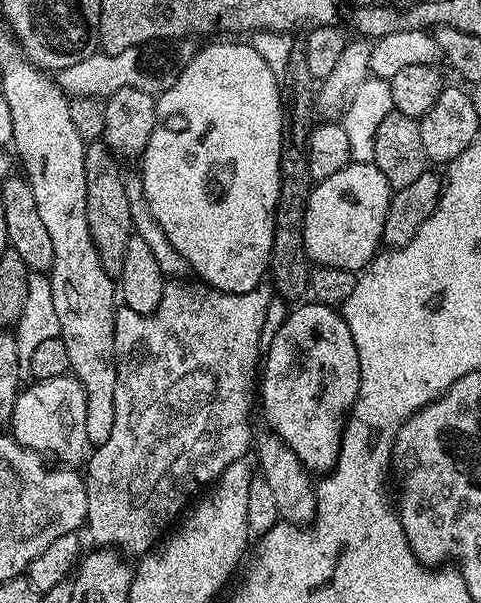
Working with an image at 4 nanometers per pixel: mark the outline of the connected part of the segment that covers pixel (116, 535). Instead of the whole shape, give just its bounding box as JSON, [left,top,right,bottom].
[83,285,271,557]

